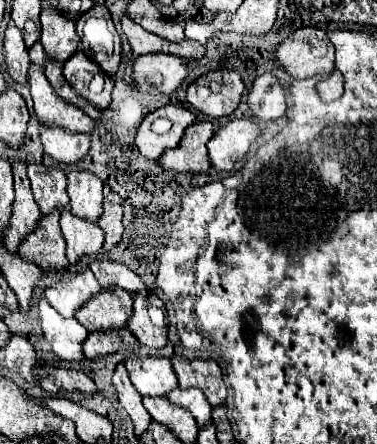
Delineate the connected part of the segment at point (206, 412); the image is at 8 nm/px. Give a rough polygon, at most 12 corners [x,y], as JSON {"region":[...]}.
{"region":[[177,388],[171,404],[189,410],[199,428],[211,422],[211,406],[201,390]]}

